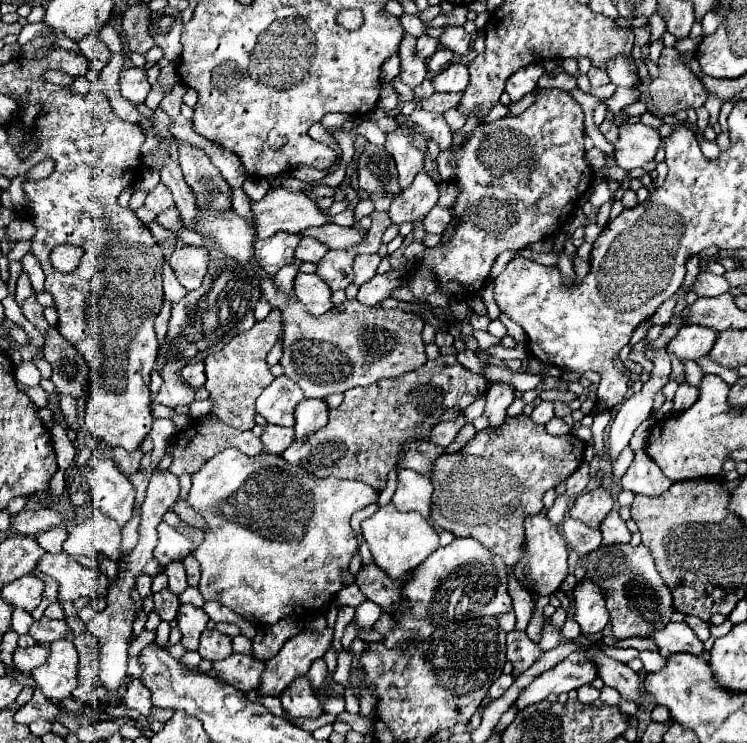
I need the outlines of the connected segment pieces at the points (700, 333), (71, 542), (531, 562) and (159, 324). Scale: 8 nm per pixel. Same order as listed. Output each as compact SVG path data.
M686 324L678 330L678 334L668 342L668 352L676 354L682 362L684 360L698 360L700 356L706 356L714 342L718 338L718 332L704 326Z
M94 510L82 524L76 524L70 530L68 540L64 542L64 552L70 556L86 556L92 560L98 554L104 554L110 560L118 560L120 542L122 534L116 520Z
M542 514L528 516L524 530L526 530L526 550L528 550L528 562L524 566L524 586L538 596L550 596L560 588L560 584L568 576L568 562L566 562L568 546L558 528Z
M164 300L164 304L162 304L162 308L160 308L160 314L156 316L155 319L155 331L156 338L158 338L158 342L162 344L164 342L164 334L168 332L168 320L170 320L170 308L172 308L172 304L168 302L168 300Z

